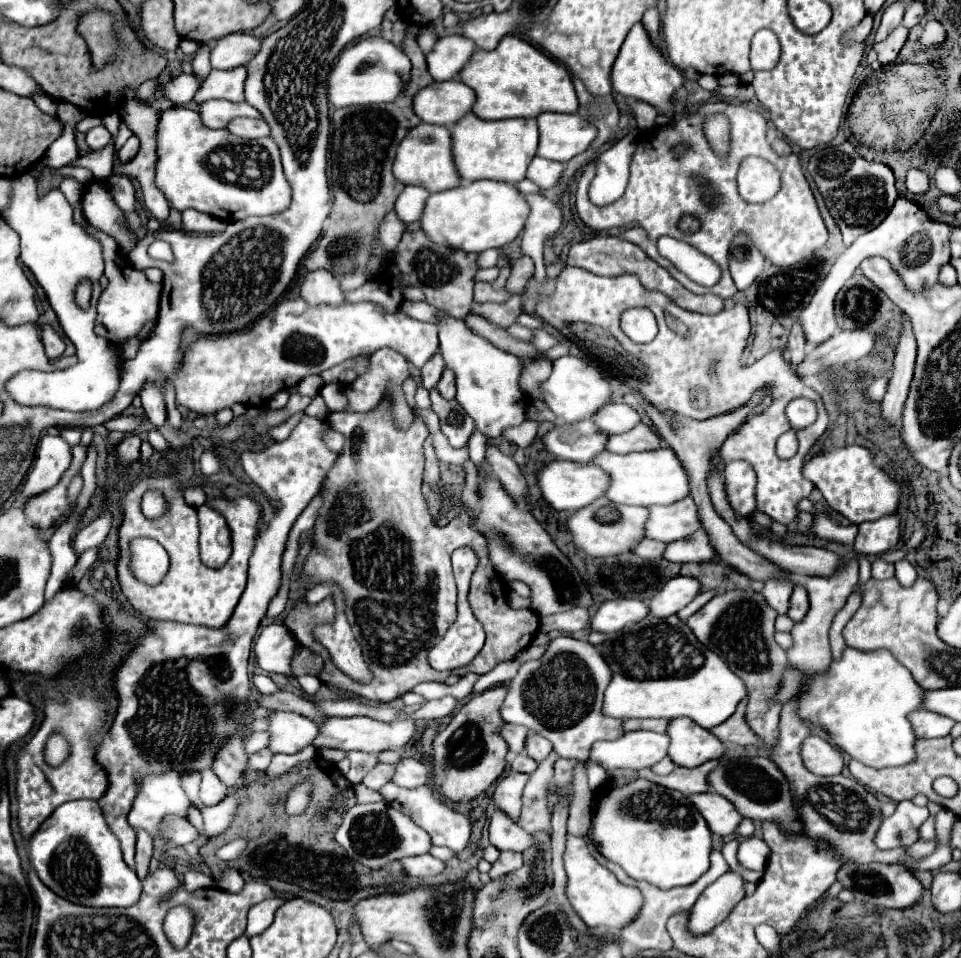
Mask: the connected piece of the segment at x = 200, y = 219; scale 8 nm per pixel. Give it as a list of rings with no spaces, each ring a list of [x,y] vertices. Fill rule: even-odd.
[[[184,210],[182,212],[182,228],[186,232],[210,234],[210,232],[222,232],[226,228],[226,222],[212,218],[208,214],[202,214],[198,210]]]

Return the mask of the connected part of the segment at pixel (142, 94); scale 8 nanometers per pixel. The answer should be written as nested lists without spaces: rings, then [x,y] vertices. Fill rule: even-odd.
[[[158,78],[148,80],[148,82],[144,82],[144,84],[136,90],[136,98],[140,98],[140,100],[148,102],[148,100],[152,100],[152,98],[154,98],[154,94],[156,94],[156,90],[158,90],[158,88],[160,88]]]

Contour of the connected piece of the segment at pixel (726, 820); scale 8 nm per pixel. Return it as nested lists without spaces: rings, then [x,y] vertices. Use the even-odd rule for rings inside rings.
[[[704,792],[690,796],[692,804],[700,810],[700,814],[706,818],[710,830],[718,836],[734,834],[738,824],[742,822],[740,812],[736,812],[734,804],[730,800],[724,800],[724,796],[716,792]]]

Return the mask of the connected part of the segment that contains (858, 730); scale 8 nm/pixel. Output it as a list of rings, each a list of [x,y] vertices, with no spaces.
[[[846,648],[842,658],[838,662],[830,664],[830,670],[824,676],[816,676],[808,682],[802,682],[800,676],[796,676],[790,666],[784,670],[782,678],[782,690],[778,694],[778,702],[788,702],[794,694],[800,694],[800,718],[806,722],[822,728],[828,732],[830,740],[848,756],[854,760],[860,760],[866,766],[872,768],[888,768],[888,766],[904,766],[916,760],[916,734],[910,726],[908,714],[918,710],[924,700],[924,688],[920,688],[912,674],[888,652],[888,650],[876,650],[876,652],[860,652],[854,648]]]

